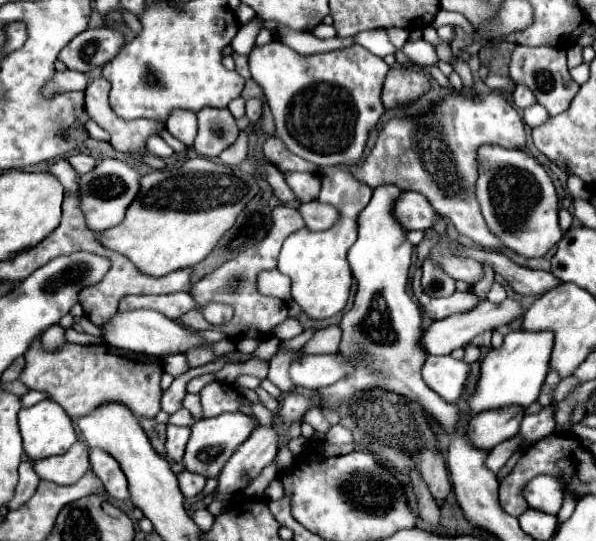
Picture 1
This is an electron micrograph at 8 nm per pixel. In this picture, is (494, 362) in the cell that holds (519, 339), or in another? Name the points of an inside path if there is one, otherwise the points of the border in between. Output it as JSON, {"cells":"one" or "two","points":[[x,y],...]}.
{"cells":"one","points":[[526,348],[502,360]]}

